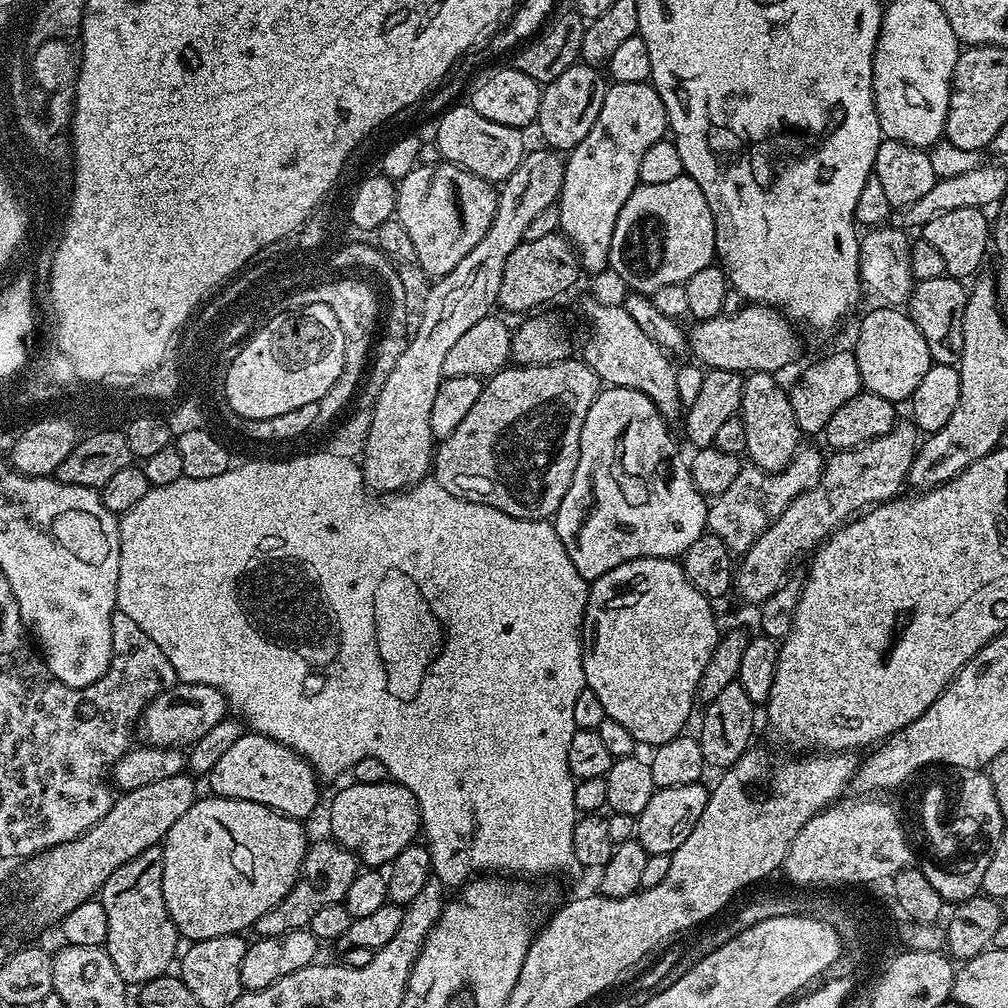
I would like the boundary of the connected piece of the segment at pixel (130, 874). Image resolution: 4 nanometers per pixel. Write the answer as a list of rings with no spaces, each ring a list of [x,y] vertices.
[[[163,847],[142,850],[142,854],[138,854],[138,858],[130,858],[126,866],[118,866],[98,893],[102,906],[106,906],[106,919],[110,926],[104,948],[110,962],[114,962],[114,970],[118,970],[128,986],[141,986],[165,975],[178,956],[178,933],[162,894],[163,861]]]

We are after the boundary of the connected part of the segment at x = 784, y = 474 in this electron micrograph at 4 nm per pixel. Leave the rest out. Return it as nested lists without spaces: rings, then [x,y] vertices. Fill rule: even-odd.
[[[804,446],[781,472],[764,472],[755,466],[741,467],[738,478],[734,478],[734,482],[730,482],[730,486],[726,486],[726,490],[711,501],[707,531],[722,538],[733,554],[742,554],[780,517],[782,510],[786,510],[786,506],[798,498],[798,494],[816,485],[825,459],[825,453]]]

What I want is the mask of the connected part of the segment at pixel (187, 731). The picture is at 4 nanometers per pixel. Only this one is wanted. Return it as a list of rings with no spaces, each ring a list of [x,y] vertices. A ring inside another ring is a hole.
[[[177,683],[176,687],[166,689],[158,698],[144,707],[144,714],[140,717],[138,725],[138,736],[145,745],[153,748],[179,748],[187,749],[189,746],[198,742],[204,734],[209,733],[214,726],[222,722],[229,715],[228,700],[212,686],[202,686],[201,684]]]

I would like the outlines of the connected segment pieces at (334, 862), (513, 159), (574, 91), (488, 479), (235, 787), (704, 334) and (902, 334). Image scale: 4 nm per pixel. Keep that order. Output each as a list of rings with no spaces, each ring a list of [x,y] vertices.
[[[331,838],[320,840],[309,847],[306,858],[302,862],[300,877],[294,882],[290,894],[274,906],[254,926],[254,932],[257,937],[265,936],[274,938],[278,934],[290,934],[290,930],[299,928],[308,928],[312,923],[314,914],[326,906],[339,904],[346,898],[346,890],[350,890],[350,882],[354,882],[358,871],[358,861],[356,855],[350,850],[346,850],[341,844],[336,843]]]
[[[467,103],[459,104],[449,107],[436,120],[438,122],[434,139],[441,157],[447,163],[465,168],[478,178],[489,182],[503,182],[507,176],[514,174],[514,170],[525,158],[525,133],[519,128],[502,126],[499,122],[490,122],[490,118],[482,118],[482,114],[478,114],[478,110]]]
[[[583,62],[572,64],[570,70],[558,74],[554,82],[543,85],[535,123],[544,139],[541,141],[561,154],[571,152],[578,146],[578,142],[582,142],[582,138],[586,138],[586,134],[590,134],[594,122],[598,122],[607,89],[605,73],[599,67]]]
[[[569,358],[553,364],[505,366],[484,380],[478,402],[466,418],[445,440],[439,441],[434,452],[434,479],[459,500],[478,502],[502,510],[523,520],[548,520],[555,517],[578,466],[582,422],[586,410],[602,390],[602,381],[583,359]]]
[[[254,731],[238,738],[234,746],[215,762],[207,774],[206,783],[212,787],[209,789],[213,796],[258,802],[301,822],[307,821],[307,816],[320,800],[320,788],[316,785],[318,777],[311,764],[282,742]]]
[[[749,303],[733,316],[718,315],[709,320],[697,320],[687,329],[688,347],[705,369],[779,374],[787,364],[796,360],[800,340],[791,332],[789,321],[777,309],[762,304]]]
[[[876,306],[873,312],[861,318],[854,351],[858,374],[862,374],[863,391],[893,402],[911,401],[914,390],[918,390],[918,382],[922,382],[926,370],[934,363],[930,346],[926,346],[926,338],[922,338],[922,330],[914,326],[907,311],[896,306]]]

